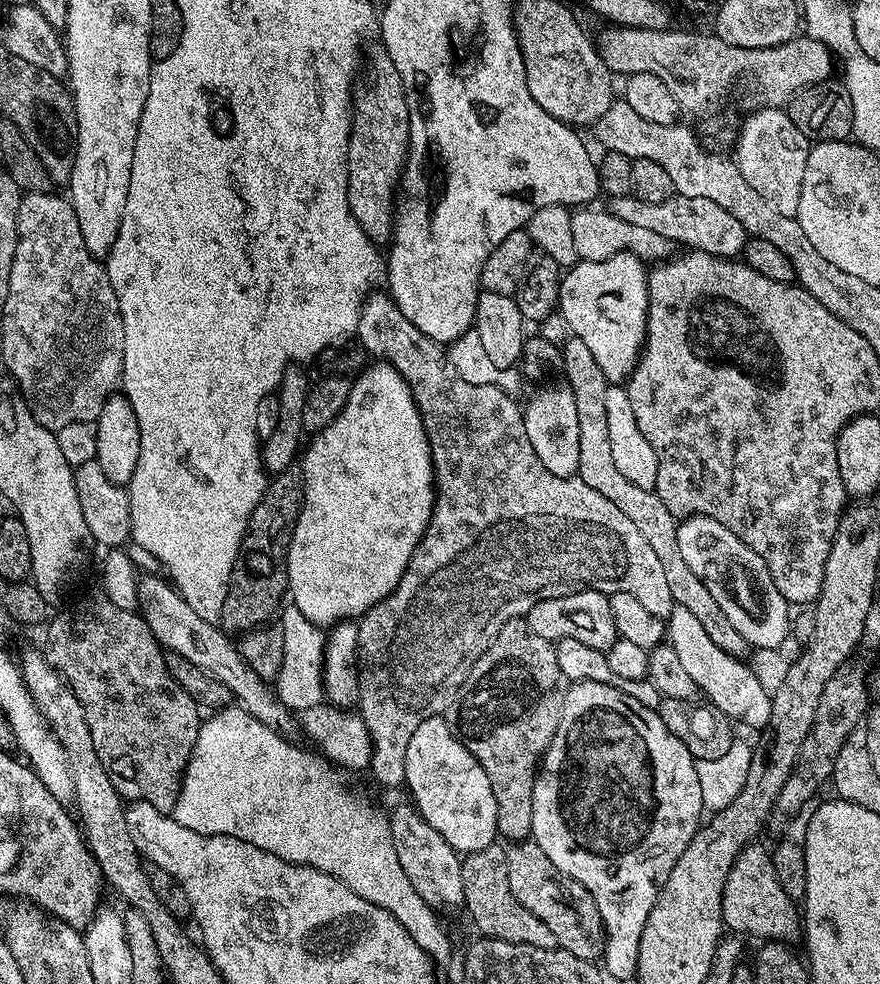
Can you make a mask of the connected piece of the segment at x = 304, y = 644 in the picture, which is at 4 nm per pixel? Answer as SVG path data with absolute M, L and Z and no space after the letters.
M293 604L285 605L280 612L278 624L284 636L282 668L275 678L274 691L281 702L294 712L310 709L323 701L325 633Z

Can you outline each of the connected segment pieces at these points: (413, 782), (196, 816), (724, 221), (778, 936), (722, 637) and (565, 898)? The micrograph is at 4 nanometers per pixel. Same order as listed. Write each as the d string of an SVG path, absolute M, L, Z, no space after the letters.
M443 715L426 718L414 730L410 746L406 746L404 784L421 818L434 826L456 853L486 850L486 846L497 843L498 806L490 790L490 778L486 778L486 770L482 770L478 758L466 750Z
M229 706L209 716L212 717L200 725L178 802L170 813L178 826L207 836L233 836L291 864L309 864L337 876L354 894L394 914L420 948L439 958L448 948L448 936L436 921L434 909L410 886L410 878L406 878L406 870L398 862L398 850L394 850L388 816L367 808L354 793L344 792L341 773L327 759L316 754L307 756L302 749L287 744L283 735L258 722L244 708Z
M674 194L666 198L666 202L642 202L636 196L628 195L613 196L607 203L607 211L622 218L622 222L655 230L657 234L662 234L662 238L670 238L673 245L711 256L739 257L750 239L742 222L738 222L738 218L730 214L730 210L722 210L722 206L709 202L707 198L686 198Z
M759 842L745 845L725 880L721 898L721 918L725 929L733 933L749 932L760 942L793 942L802 936L802 912L778 882L771 851Z
M569 335L563 341L560 357L562 358L562 376L568 385L568 389L574 394L574 406L578 409L578 475L590 490L598 490L602 498L610 498L634 526L638 526L642 538L650 542L654 549L654 554L658 554L658 562L662 562L662 570L666 573L666 582L670 585L670 594L672 603L678 606L686 606L694 618L706 629L707 636L714 642L714 646L724 650L726 654L740 658L749 651L749 644L734 630L730 623L730 618L722 614L722 606L714 602L710 590L706 590L704 583L686 566L686 561L682 559L682 553L678 551L678 534L676 526L677 517L666 510L662 498L658 498L656 492L642 490L634 486L634 482L626 482L614 466L614 457L610 451L610 433L608 432L608 423L606 423L606 390L608 389L608 379L595 360L593 352L586 347L586 342L582 338Z
M529 838L513 843L507 849L506 878L510 882L510 894L526 910L530 910L554 934L557 945L564 948L574 958L591 960L601 959L604 950L604 923L598 914L598 906L582 886L582 882L574 882L574 878L563 876L555 866L542 854L542 846Z

